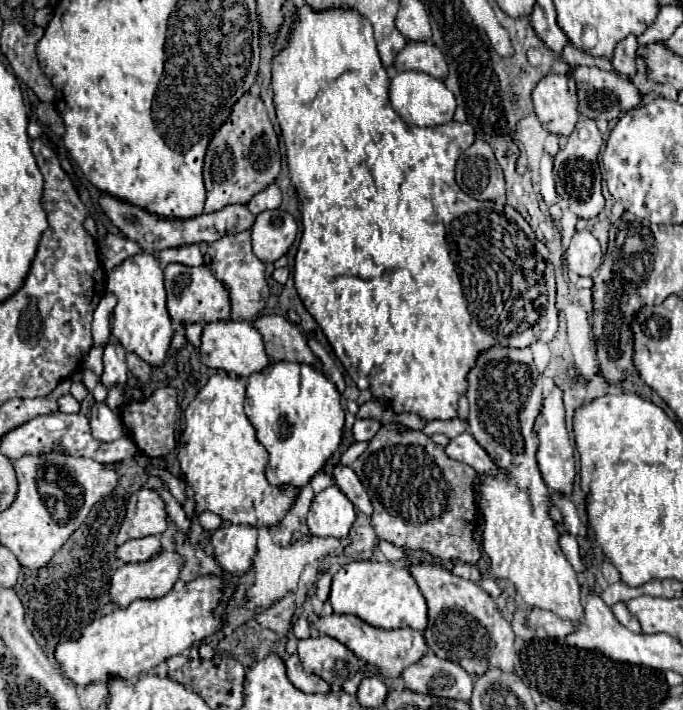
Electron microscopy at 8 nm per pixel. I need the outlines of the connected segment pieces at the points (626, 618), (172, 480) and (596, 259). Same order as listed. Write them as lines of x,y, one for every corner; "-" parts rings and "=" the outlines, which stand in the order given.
618,602
618,604
614,604
612,612
614,612
616,620
618,620
622,626
626,626
628,630
632,630
632,632
636,632
636,634
640,634
640,632
642,632
642,630
640,630
640,624
638,624
638,620
636,620
636,618
630,614
630,610
628,610
628,606
626,606
624,602
=
162,470
162,480
168,484
168,488
170,488
170,492
172,492
172,496
182,504
184,502
184,484
182,484
182,480
178,480
174,474
170,474
168,470
=
580,230
572,236
564,258
570,272
578,276
594,276
602,260
602,250
588,230

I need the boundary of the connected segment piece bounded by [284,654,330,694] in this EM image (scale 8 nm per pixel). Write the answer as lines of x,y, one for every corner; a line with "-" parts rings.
298,654
288,656
284,664
286,664
286,672
288,672
290,682
292,682
298,690
302,690
302,692
312,692
312,694
314,694
314,692
330,692
330,684
328,684
326,680
322,680
322,678
316,676
316,674
304,672

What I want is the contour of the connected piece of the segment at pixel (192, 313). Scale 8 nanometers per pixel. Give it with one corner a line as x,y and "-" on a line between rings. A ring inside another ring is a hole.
168,264
164,270
168,292
168,314
176,326
208,324
230,318
230,300
222,282
218,282
206,266
190,268
184,264

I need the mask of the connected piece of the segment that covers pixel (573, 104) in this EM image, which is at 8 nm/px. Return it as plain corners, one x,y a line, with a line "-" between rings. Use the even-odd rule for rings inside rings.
548,74
532,92
538,120
552,134
568,134
580,120
576,80
570,74

